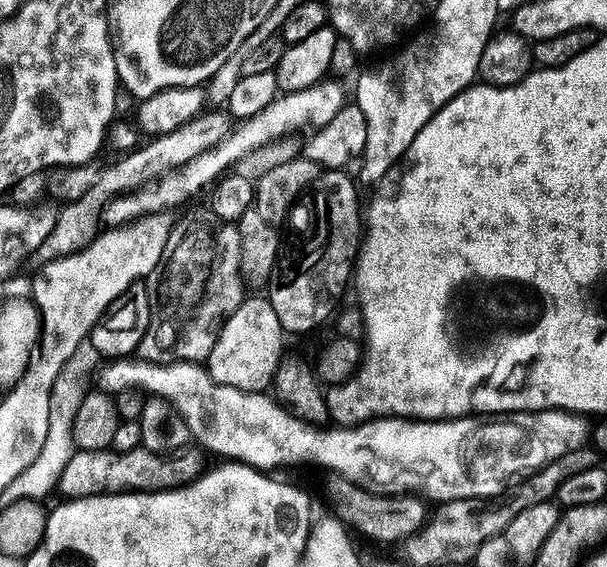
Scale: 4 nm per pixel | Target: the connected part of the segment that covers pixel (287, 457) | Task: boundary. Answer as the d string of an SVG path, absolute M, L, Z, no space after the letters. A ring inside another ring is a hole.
M116 358L105 370L100 378L99 387L106 392L117 394L122 388L145 388L145 393L153 396L164 397L167 403L174 406L175 411L182 417L183 423L188 423L187 431L197 436L201 440L199 443L205 449L212 449L232 462L247 464L257 470L272 470L268 468L284 468L287 464L321 464L324 468L332 468L335 475L344 476L352 484L363 489L375 490L377 493L387 494L389 497L403 497L403 492L417 492L420 496L425 496L428 500L443 502L446 500L461 500L462 498L474 498L475 496L498 496L502 492L507 492L509 488L515 488L517 484L527 480L528 477L536 473L540 468L545 468L550 462L562 458L567 452L573 452L585 447L590 440L590 430L588 434L588 424L583 415L575 412L562 412L553 410L551 412L525 412L515 418L453 418L451 420L414 420L411 418L381 418L378 420L365 420L362 424L355 426L317 426L315 423L308 423L300 419L295 413L289 411L283 404L277 402L271 395L264 392L243 392L234 386L222 386L215 384L212 377L208 375L207 367L196 362L181 362L179 364L147 364L139 358Z

